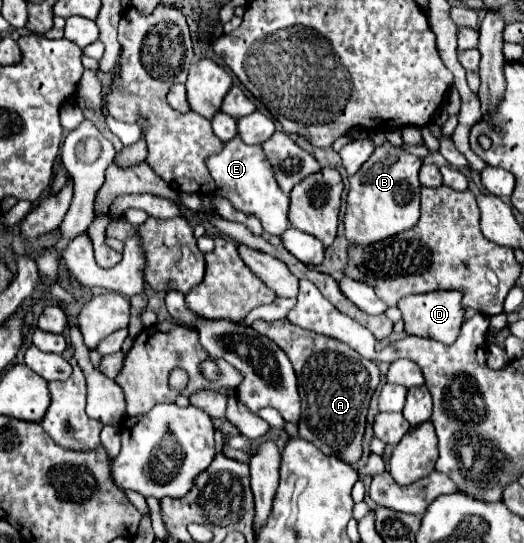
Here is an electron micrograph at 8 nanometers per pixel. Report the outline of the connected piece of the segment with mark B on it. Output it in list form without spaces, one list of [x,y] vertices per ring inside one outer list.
[[[384,142],[374,150],[372,158],[360,168],[360,172],[350,176],[344,214],[344,236],[350,246],[376,244],[412,228],[420,220],[420,166],[420,158]]]

